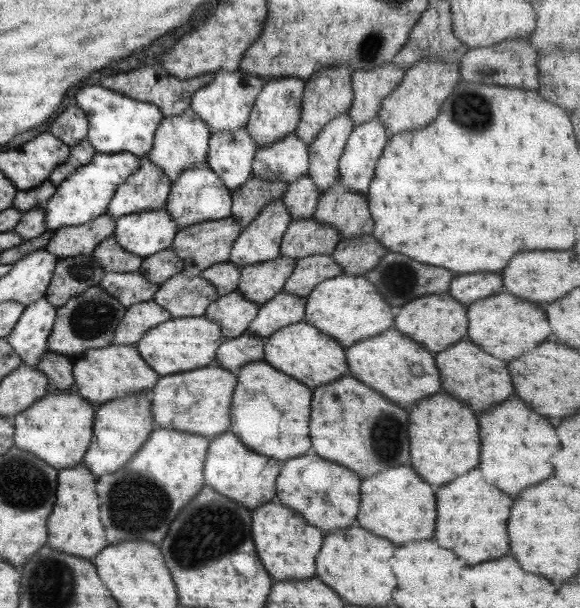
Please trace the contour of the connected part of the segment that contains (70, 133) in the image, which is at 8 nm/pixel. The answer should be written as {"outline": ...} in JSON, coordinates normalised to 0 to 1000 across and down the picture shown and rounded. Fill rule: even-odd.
{"outline":[[[117,174],[97,197],[86,204],[83,217],[110,234],[114,240],[128,240],[152,222],[152,196],[131,174]]]}

